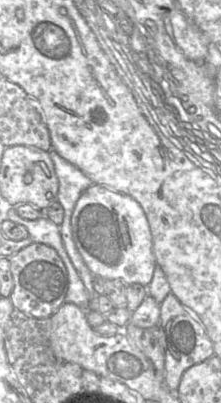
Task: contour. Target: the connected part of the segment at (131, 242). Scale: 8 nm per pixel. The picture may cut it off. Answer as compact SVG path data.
M93 184L76 202L71 216L76 247L93 276L147 287L157 265L150 224L140 203L108 186Z

